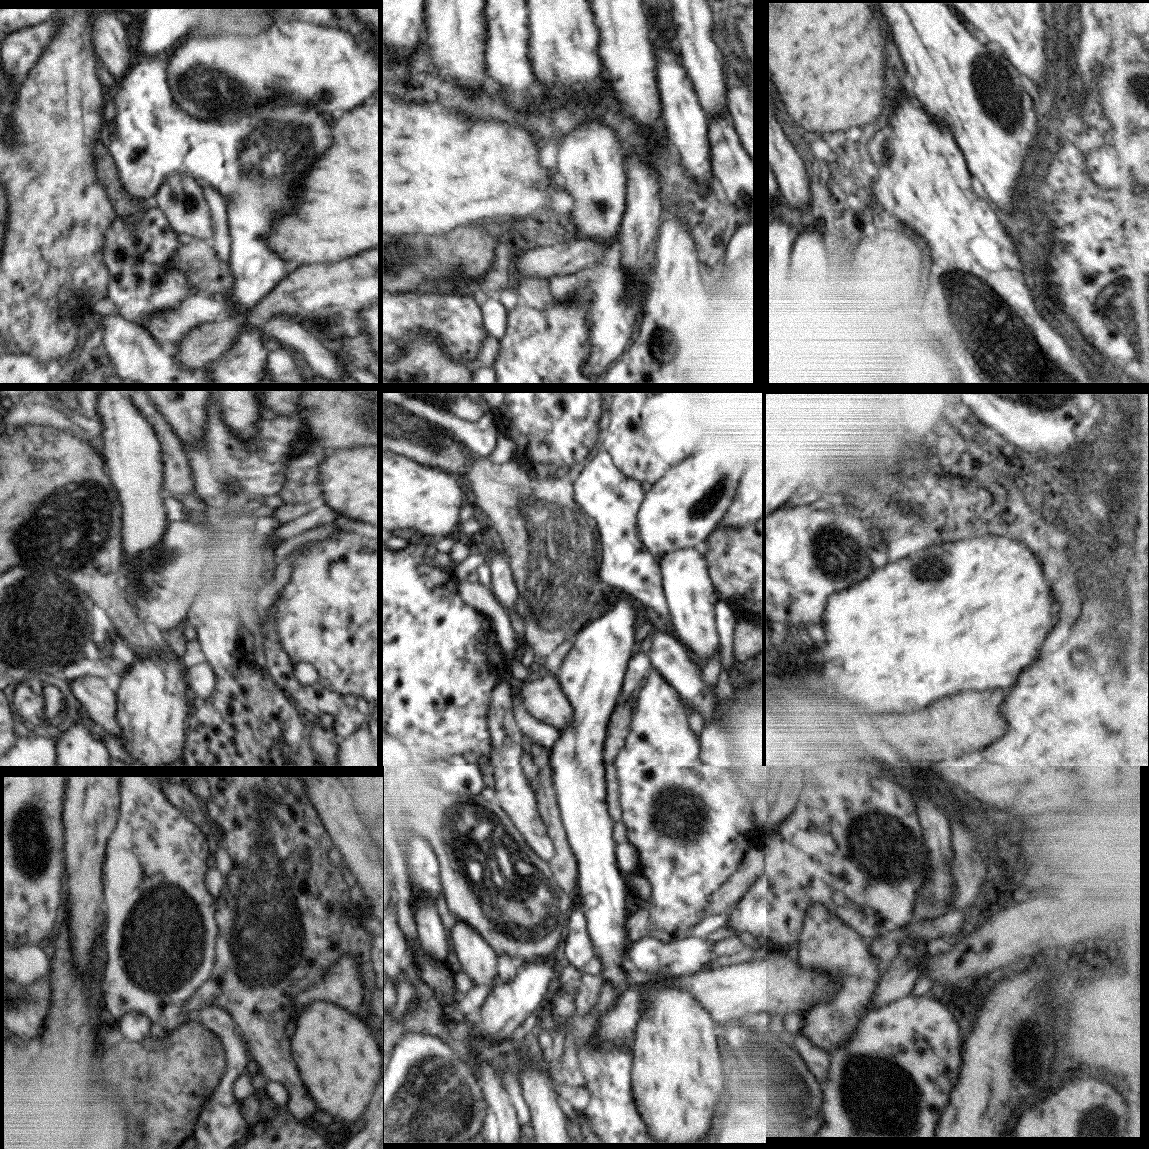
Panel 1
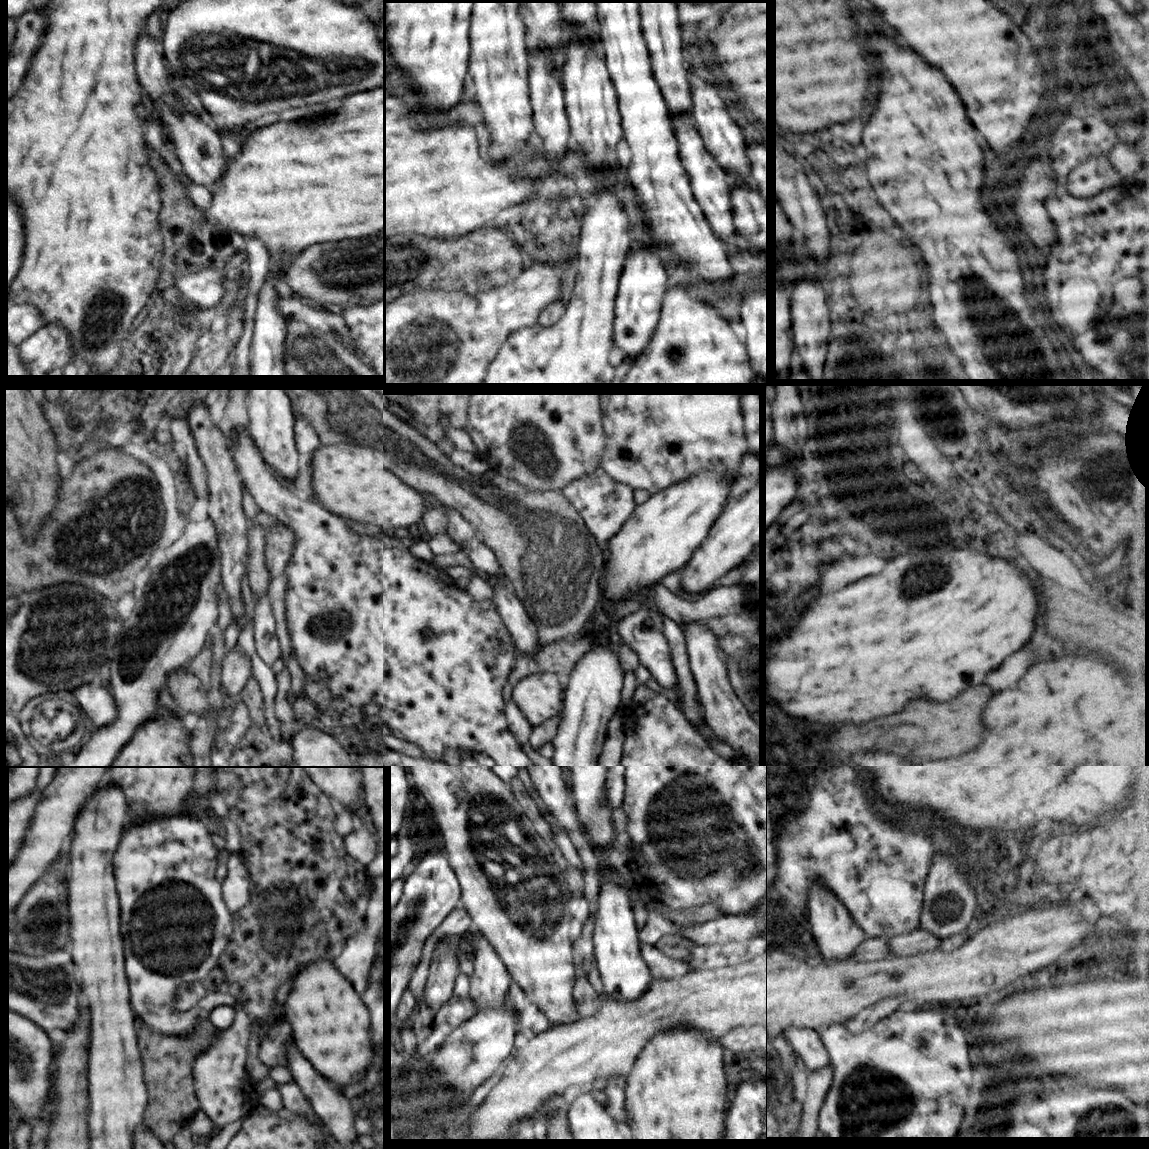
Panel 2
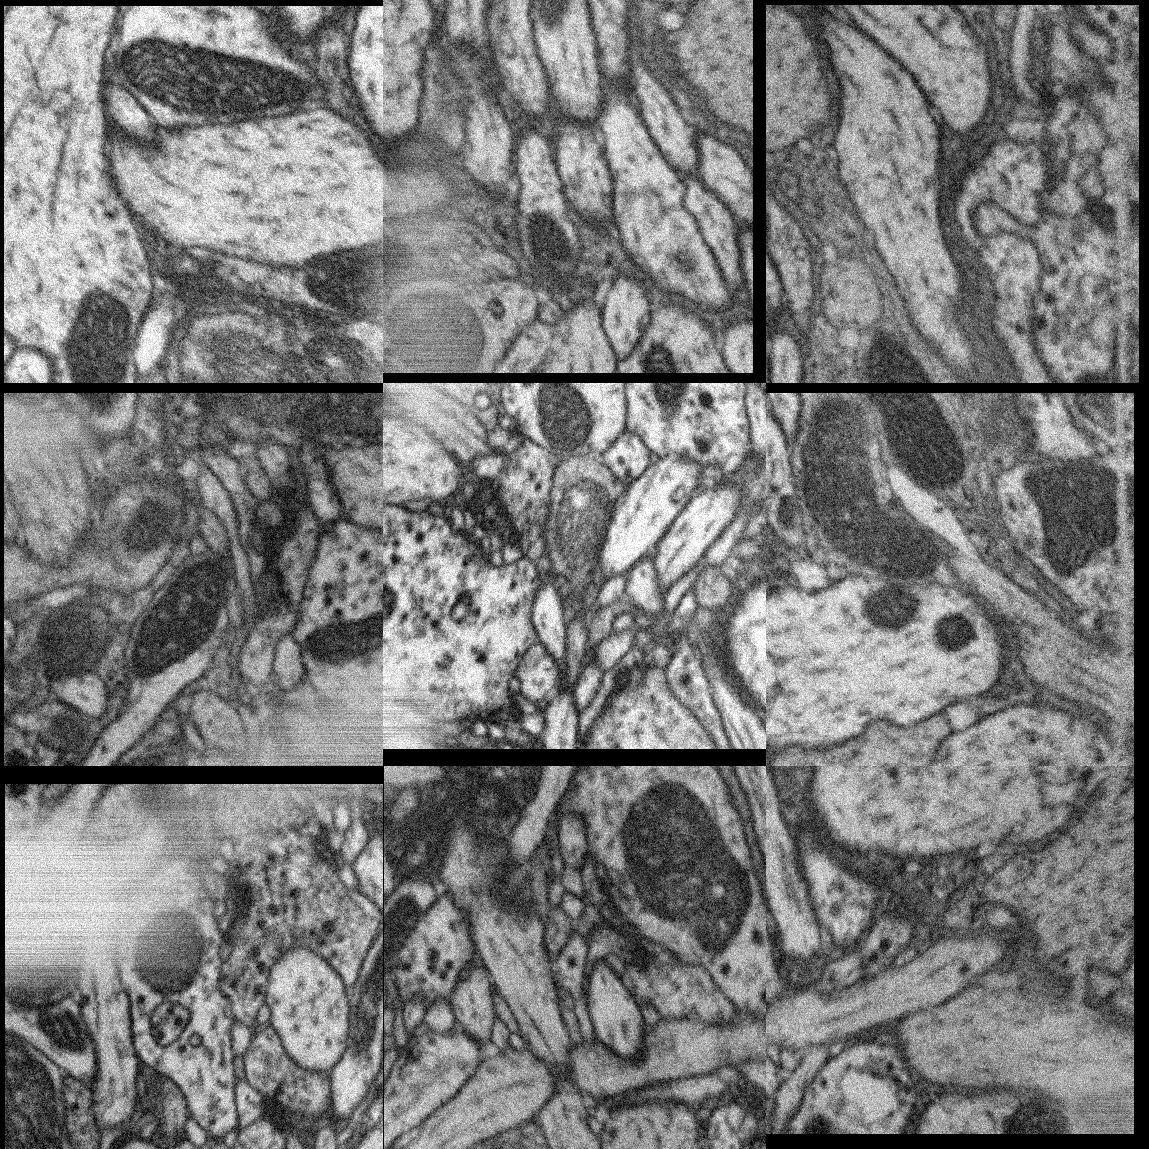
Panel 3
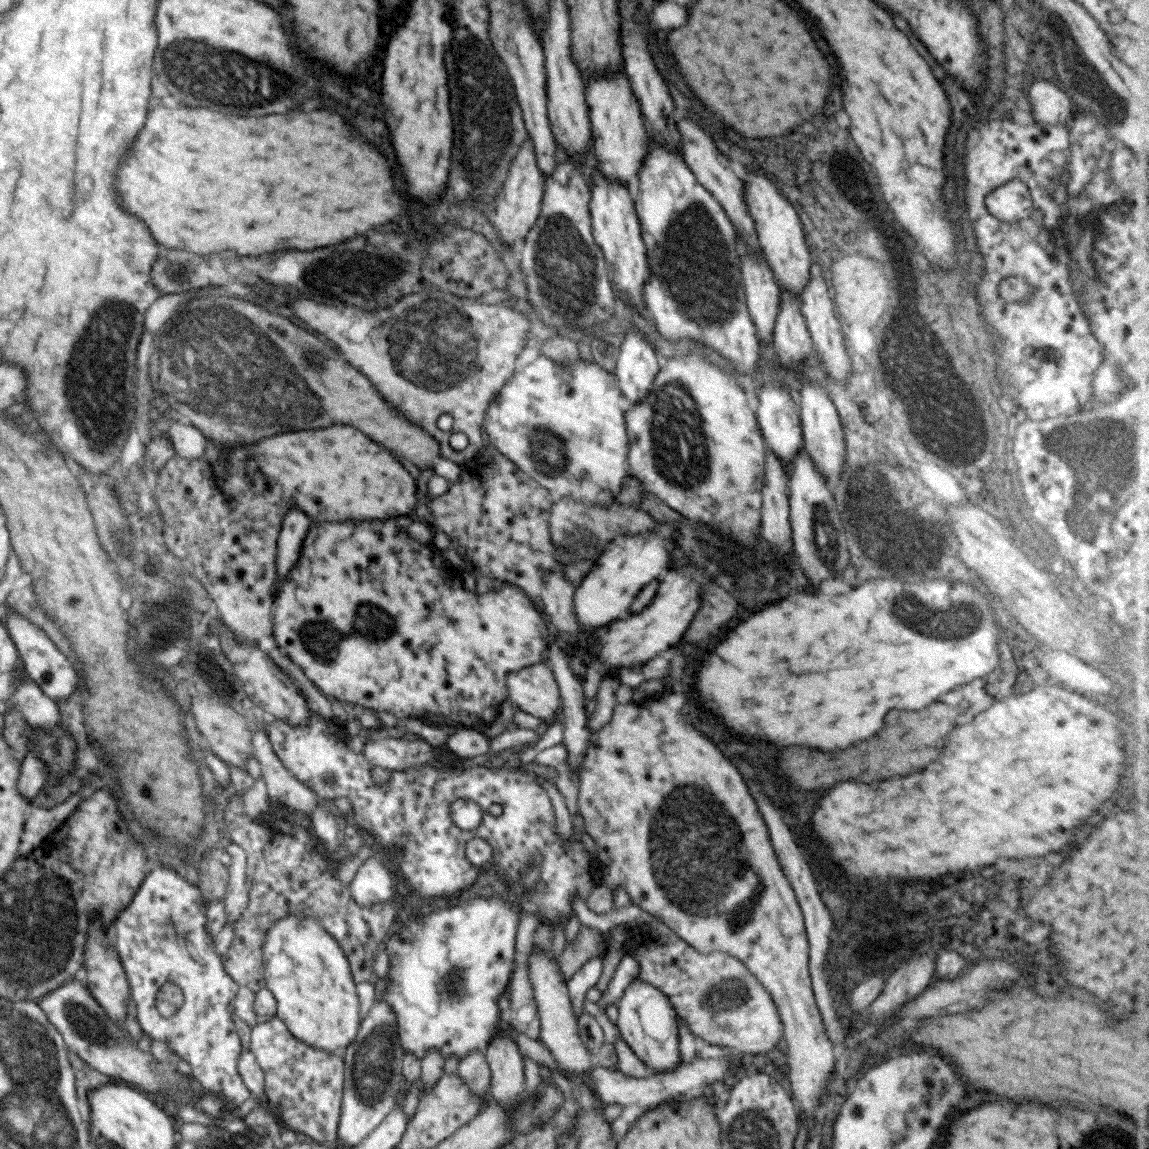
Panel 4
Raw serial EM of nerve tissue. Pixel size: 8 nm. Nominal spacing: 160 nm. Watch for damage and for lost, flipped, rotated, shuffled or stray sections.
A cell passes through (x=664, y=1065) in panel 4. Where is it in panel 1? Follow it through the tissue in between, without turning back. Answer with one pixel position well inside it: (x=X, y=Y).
(x=594, y=670)

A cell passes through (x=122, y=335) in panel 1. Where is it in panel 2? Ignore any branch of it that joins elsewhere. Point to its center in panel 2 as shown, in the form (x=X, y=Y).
(x=363, y=612)

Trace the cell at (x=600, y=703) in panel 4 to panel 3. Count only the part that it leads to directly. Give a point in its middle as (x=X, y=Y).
(x=609, y=653)

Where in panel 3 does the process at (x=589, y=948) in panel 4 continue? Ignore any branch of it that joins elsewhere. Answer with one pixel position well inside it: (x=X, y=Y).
(x=557, y=931)

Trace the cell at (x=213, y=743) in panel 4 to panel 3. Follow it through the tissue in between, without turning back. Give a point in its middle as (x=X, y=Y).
(x=219, y=721)

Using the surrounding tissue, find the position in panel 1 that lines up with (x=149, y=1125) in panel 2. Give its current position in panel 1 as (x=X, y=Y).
(x=140, y=1148)

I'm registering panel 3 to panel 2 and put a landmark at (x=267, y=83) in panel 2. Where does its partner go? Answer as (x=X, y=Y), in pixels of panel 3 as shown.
(x=222, y=94)

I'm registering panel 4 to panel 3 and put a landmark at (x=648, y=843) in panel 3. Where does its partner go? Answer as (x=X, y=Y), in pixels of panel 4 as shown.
(x=664, y=836)

